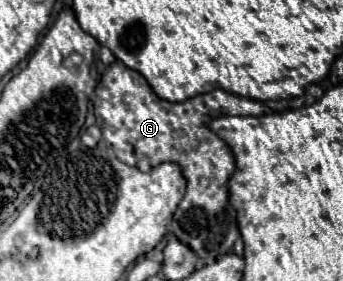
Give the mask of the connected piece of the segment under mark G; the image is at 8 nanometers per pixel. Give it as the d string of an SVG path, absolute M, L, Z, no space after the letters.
M116 61L104 71L104 77L96 87L94 111L96 125L100 127L104 141L120 161L144 171L164 161L174 161L182 167L188 187L172 219L174 235L194 249L200 259L214 261L232 251L232 245L240 235L236 209L230 203L228 189L228 181L236 171L236 161L230 145L210 129L210 121L222 115L258 117L262 111L272 113L272 109L260 101L240 97L224 89L196 95L184 103L168 103L152 93L140 73Z

